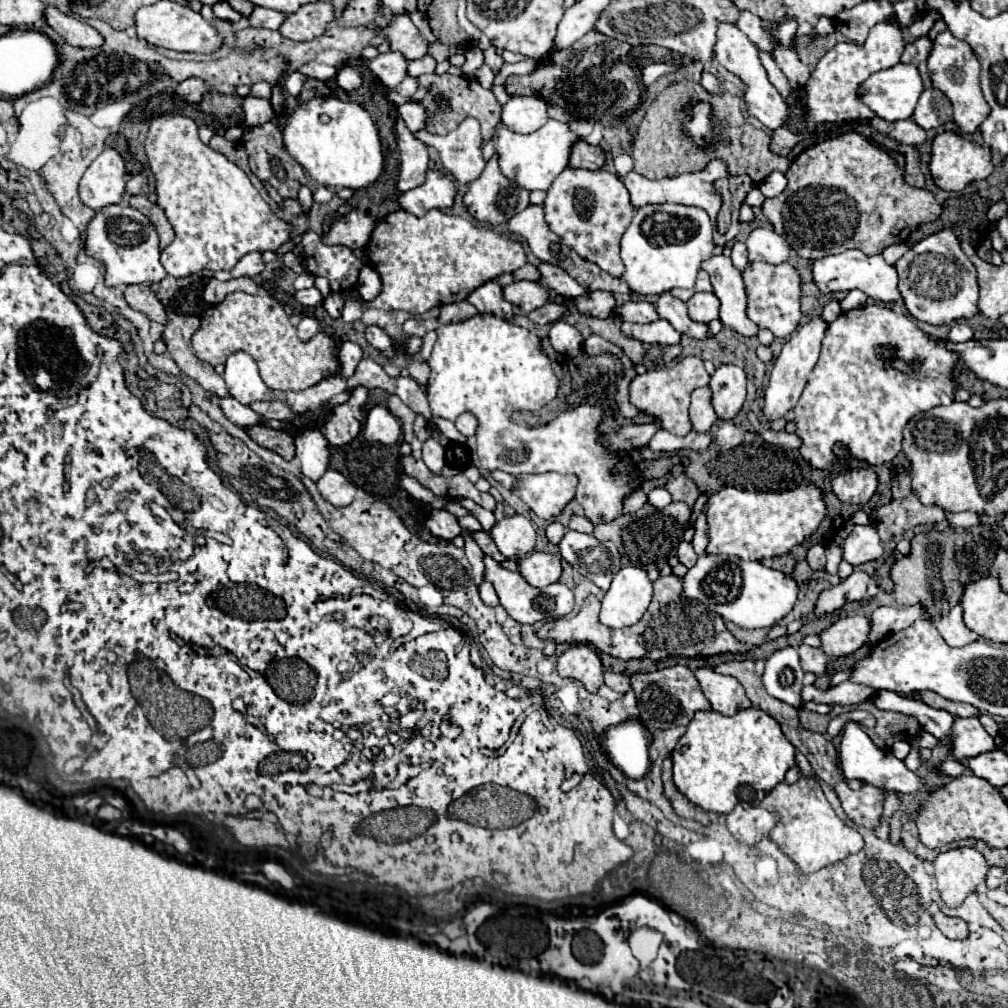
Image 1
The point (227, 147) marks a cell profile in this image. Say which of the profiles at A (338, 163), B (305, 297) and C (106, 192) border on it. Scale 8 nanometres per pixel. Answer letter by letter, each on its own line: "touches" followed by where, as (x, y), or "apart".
A: apart
B: apart
C: apart

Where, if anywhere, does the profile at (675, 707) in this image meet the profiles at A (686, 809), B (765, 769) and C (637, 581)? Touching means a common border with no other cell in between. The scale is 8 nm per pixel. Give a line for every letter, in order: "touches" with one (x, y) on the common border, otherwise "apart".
A: apart
B: touches (696, 713)
C: apart

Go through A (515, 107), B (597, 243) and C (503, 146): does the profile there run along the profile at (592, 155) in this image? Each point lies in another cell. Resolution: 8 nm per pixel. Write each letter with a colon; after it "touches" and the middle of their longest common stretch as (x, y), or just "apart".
A: apart
B: touches (584, 169)
C: touches (576, 144)

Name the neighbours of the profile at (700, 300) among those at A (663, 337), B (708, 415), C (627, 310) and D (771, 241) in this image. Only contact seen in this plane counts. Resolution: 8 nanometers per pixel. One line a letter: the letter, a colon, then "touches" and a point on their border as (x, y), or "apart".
A: apart
B: apart
C: apart
D: apart

